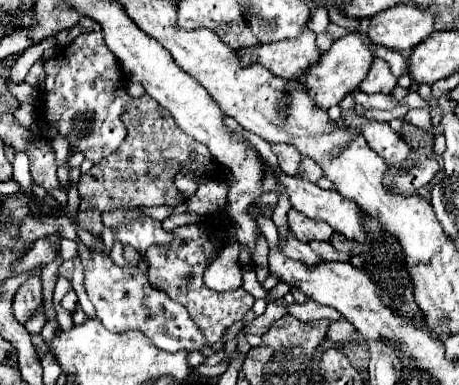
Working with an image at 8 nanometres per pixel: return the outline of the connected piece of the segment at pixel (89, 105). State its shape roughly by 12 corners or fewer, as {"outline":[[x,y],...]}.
{"outline":[[103,33],[45,61],[45,111],[93,163],[131,103]]}

